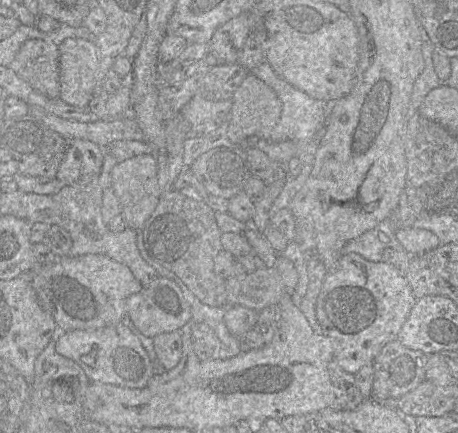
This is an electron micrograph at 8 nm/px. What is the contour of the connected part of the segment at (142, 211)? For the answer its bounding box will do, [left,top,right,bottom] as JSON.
[111,154,161,231]

